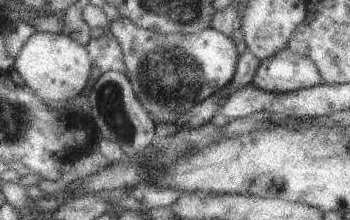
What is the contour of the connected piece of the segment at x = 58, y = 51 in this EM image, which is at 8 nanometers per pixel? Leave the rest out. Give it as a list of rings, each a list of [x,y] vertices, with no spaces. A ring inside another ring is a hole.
[[[36,31],[17,57],[16,69],[22,73],[26,85],[46,100],[72,100],[90,89],[94,68],[93,53],[88,46],[74,40],[68,33]]]

